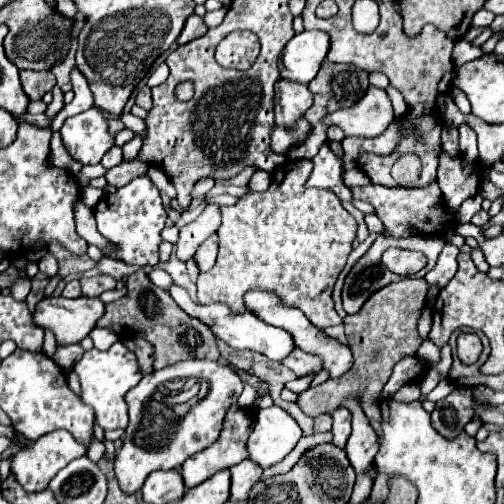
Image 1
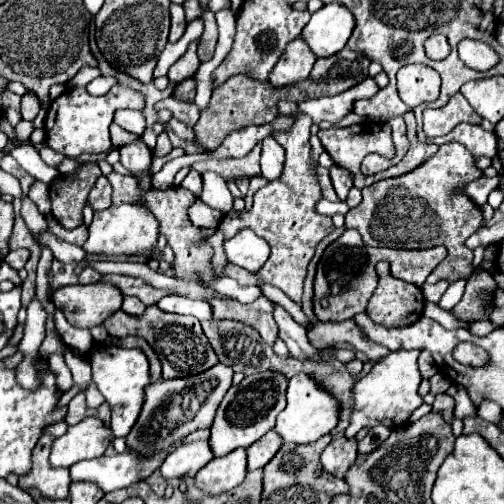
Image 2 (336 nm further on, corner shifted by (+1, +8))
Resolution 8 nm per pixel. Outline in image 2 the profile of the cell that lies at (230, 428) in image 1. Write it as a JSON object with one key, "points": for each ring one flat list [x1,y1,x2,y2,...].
{"points":[[258,372,258,374,246,376,240,384,232,386,226,392,216,412,216,418,210,430,212,434,210,434,208,444,214,456,220,458,224,454,230,454,236,448,248,448,256,440,260,440,268,430,272,430,276,416,286,406,286,396,284,396,286,386,288,386,288,380,276,372]]}

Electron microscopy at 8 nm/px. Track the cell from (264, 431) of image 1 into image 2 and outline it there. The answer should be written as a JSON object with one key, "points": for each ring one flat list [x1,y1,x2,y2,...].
{"points":[[298,374,288,382,288,390,286,390,286,398,288,404,286,408,278,414,276,420,276,432,280,434,282,442,290,444,312,444,318,438,322,438,324,434,328,434,336,424,338,424,338,402,320,386,316,386,314,380,310,380,310,376,306,374]]}

